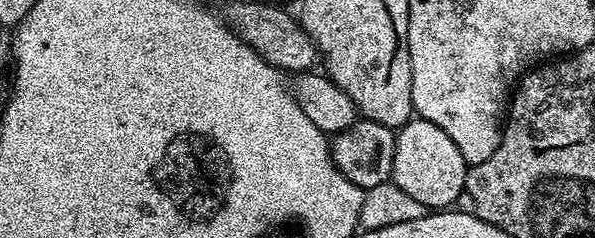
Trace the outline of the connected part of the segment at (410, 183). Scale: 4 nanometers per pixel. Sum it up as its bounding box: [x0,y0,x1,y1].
[392,117,467,212]

